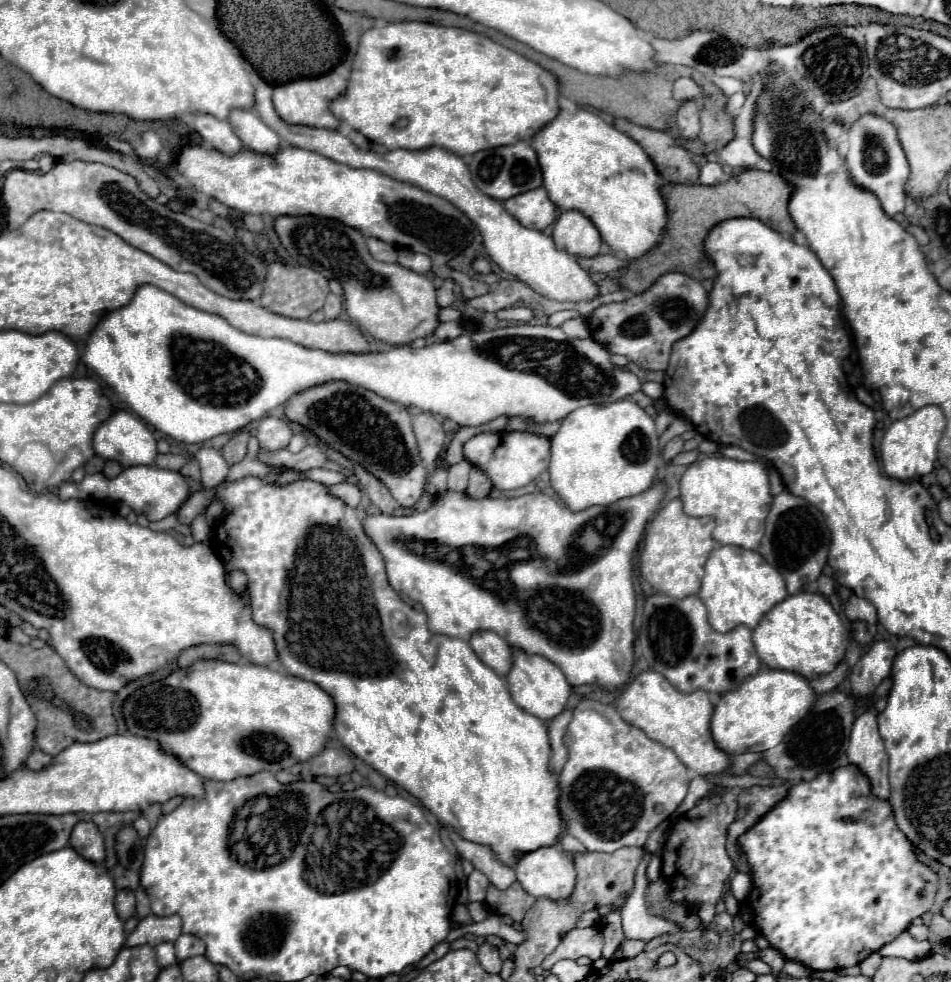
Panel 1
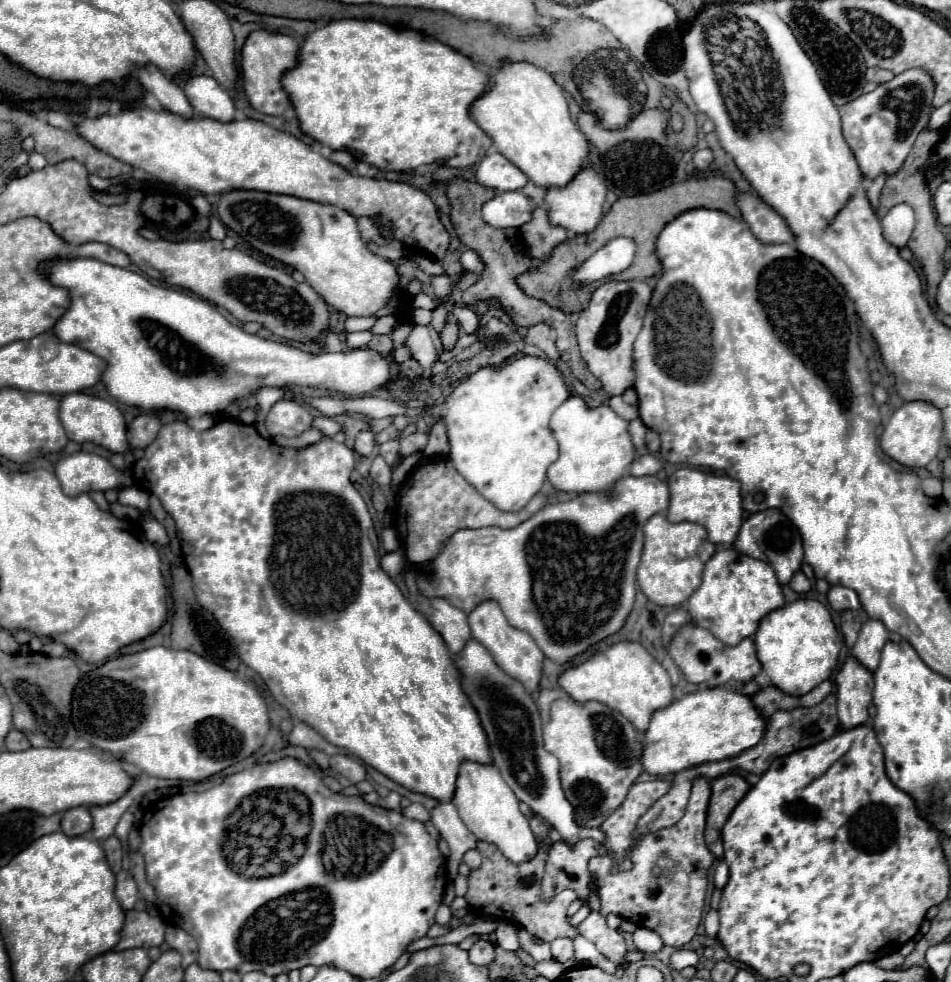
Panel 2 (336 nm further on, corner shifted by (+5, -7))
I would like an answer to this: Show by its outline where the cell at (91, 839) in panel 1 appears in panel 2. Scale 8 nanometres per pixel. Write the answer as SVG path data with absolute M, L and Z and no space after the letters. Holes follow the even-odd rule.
M85 806L79 808L71 808L63 814L61 820L61 832L67 836L83 836L93 828L93 820L91 814Z

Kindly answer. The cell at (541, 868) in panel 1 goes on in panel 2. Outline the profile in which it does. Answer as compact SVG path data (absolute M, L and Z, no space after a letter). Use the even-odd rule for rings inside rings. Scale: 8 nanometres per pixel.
M463 762L457 778L457 790L451 802L455 804L461 820L475 834L475 838L495 844L499 852L513 864L523 864L537 856L539 842L531 832L529 820L519 810L517 796L513 794L513 790L509 790L497 766Z

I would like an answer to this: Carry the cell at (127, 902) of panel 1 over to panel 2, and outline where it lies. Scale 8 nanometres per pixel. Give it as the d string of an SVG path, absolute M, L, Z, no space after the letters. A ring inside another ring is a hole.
M119 872L117 874L117 888L115 888L115 898L121 904L123 910L131 910L135 906L135 902L139 900L139 892L135 886L135 880L129 872Z

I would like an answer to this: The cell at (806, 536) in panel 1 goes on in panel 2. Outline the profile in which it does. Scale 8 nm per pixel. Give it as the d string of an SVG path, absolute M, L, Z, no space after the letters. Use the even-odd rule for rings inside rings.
M763 510L757 514L751 514L743 526L741 526L741 534L737 536L737 542L733 544L739 552L749 554L751 558L763 560L767 558L767 562L773 566L779 584L789 584L789 580L793 578L795 572L801 570L803 564L803 542L801 542L801 534L795 528L795 524L781 512L781 510Z

